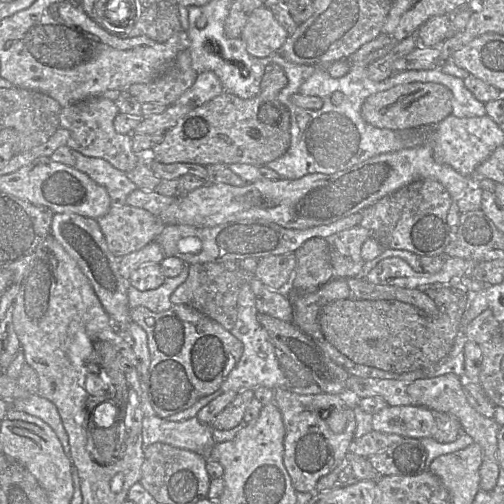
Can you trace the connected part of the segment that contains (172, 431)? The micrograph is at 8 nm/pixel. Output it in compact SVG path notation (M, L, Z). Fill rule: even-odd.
M157 416L144 417L143 451L151 444L163 443L208 457L215 445L212 431L210 425L201 423L197 417L176 422Z

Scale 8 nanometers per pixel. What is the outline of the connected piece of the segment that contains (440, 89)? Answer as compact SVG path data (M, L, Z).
M413 82L370 95L362 105L361 115L367 123L380 129L407 130L432 127L451 115L452 109L453 94L446 86Z

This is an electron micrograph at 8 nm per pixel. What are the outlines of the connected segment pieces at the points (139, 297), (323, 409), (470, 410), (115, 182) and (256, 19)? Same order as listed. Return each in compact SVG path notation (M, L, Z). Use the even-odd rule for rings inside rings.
M188 265L185 266L178 276L166 278L163 284L156 289L139 291L130 285L128 288L128 303L130 309L143 306L155 313L168 310L172 306L170 302L171 294L186 280L187 276Z
M276 388L274 390L274 403L278 407L285 428L284 436L284 466L292 480L296 492L314 493L317 482L333 471L349 452L350 443L354 439L356 420L353 411L355 399L349 399L346 395L329 393L301 395L294 393L290 388ZM337 409L346 415L347 424L341 433L334 433L328 426L326 418L330 412Z
M449 373L435 378L425 378L410 382L407 386L407 393L414 405L426 407L433 412L445 412L459 421L462 433L469 435L482 448L480 489L491 491L497 487L497 479L501 468L497 459L497 436L500 425L494 418L483 416L469 404L463 390L463 383L463 377Z
M73 149L71 152L75 157L74 168L87 174L94 182L107 190L111 207L126 205L128 195L136 190L137 186L127 178L124 172L102 158L87 157Z
M267 5L253 11L240 35L248 53L257 58L277 52L288 37L286 29Z

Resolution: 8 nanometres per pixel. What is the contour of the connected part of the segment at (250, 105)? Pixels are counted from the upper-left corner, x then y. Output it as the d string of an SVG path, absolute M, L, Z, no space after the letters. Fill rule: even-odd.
M270 63L265 69L260 92L256 96L242 99L224 91L192 108L163 134L163 140L153 146L146 156L163 164L266 165L284 155L290 146L290 111L279 100L279 94L287 83L284 69Z

